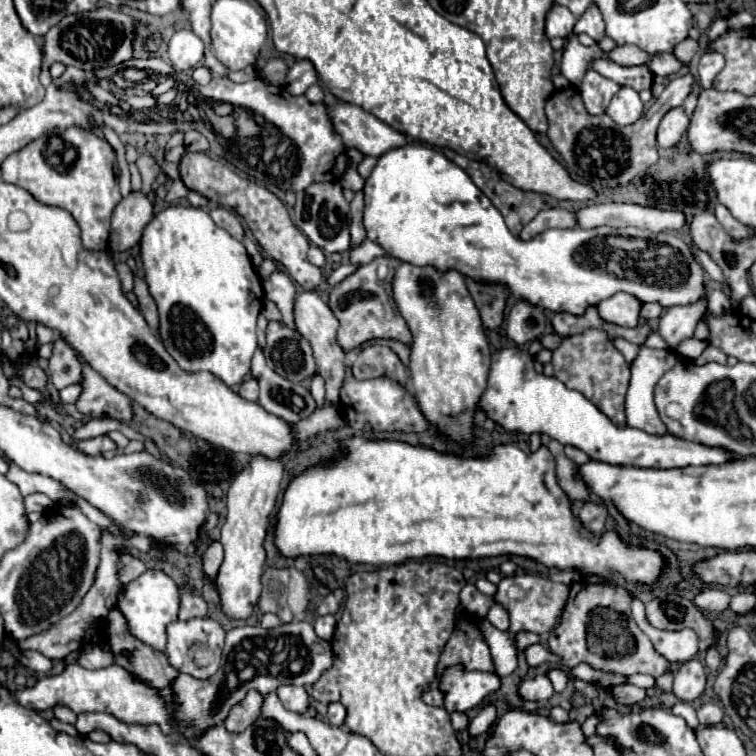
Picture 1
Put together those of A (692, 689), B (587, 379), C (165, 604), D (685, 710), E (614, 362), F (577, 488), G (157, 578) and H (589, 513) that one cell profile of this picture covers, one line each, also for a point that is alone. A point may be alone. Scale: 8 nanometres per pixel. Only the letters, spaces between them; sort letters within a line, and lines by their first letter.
A
B E
C G
D
F
H

